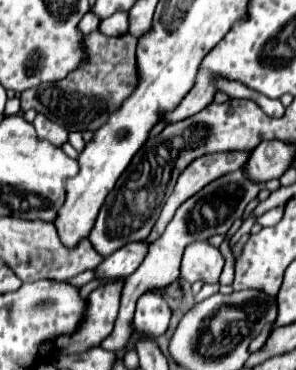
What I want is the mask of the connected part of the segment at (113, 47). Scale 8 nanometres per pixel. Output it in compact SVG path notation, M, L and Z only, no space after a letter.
M99 30L87 34L83 38L85 58L81 60L81 66L69 72L61 82L45 82L45 86L21 92L21 108L35 108L67 130L95 132L109 120L109 114L113 114L113 110L117 110L117 106L121 106L137 88L135 48L137 38L133 38L133 34L105 36Z

